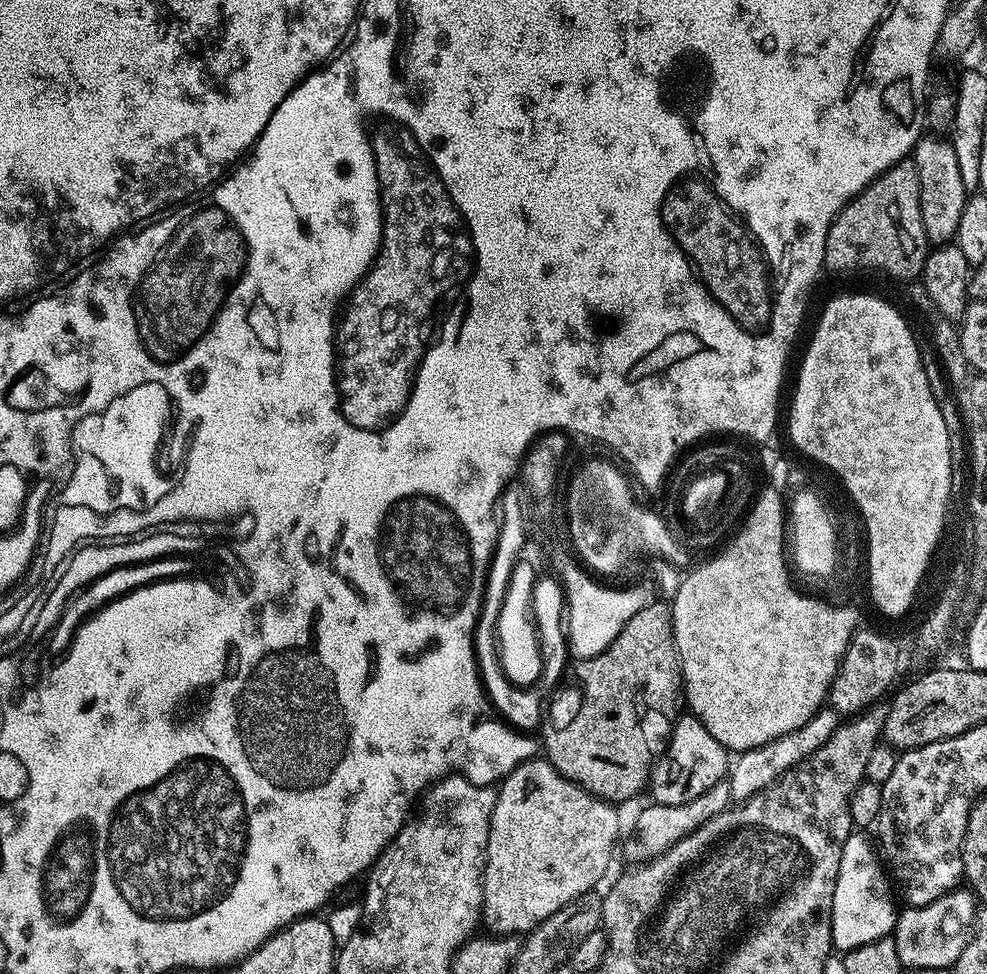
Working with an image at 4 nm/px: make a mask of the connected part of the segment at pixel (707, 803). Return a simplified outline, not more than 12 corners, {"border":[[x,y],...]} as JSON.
{"border":[[727,783],[678,806],[648,802],[623,837],[636,866],[732,803]]}

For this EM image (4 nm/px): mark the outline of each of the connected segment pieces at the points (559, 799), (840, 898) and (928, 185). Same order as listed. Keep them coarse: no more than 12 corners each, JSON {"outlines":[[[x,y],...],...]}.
{"outlines":[[[544,758],[498,785],[483,927],[527,934],[591,892],[613,805]],[[873,839],[843,844],[832,943],[895,931],[898,908]],[[951,139],[914,149],[929,245],[955,241],[962,186]]]}

